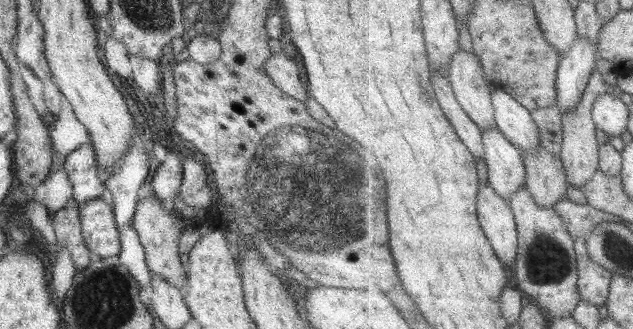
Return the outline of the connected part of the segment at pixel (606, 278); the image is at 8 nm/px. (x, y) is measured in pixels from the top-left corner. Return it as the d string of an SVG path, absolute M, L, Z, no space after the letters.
M587 238L576 239L576 250L580 259L580 291L583 299L593 302L599 308L608 305L616 273L591 258Z

